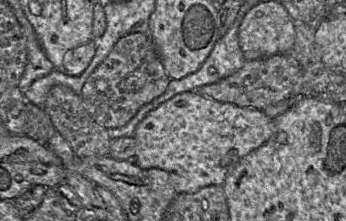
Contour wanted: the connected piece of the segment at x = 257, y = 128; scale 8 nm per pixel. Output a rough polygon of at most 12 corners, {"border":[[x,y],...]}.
{"border":[[183,92],[139,122],[134,162],[177,193],[223,185],[274,133],[262,110]]}

